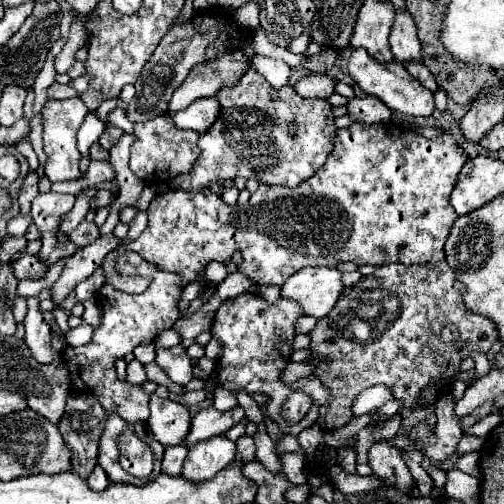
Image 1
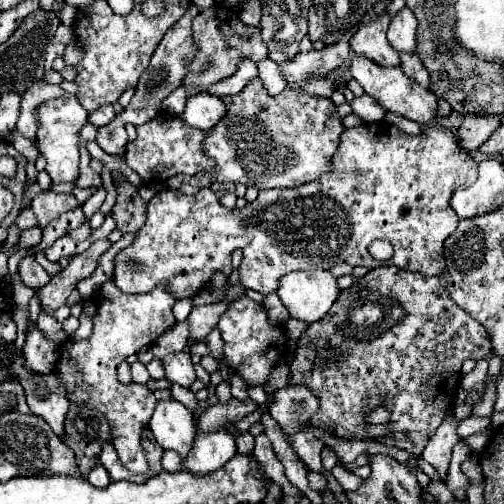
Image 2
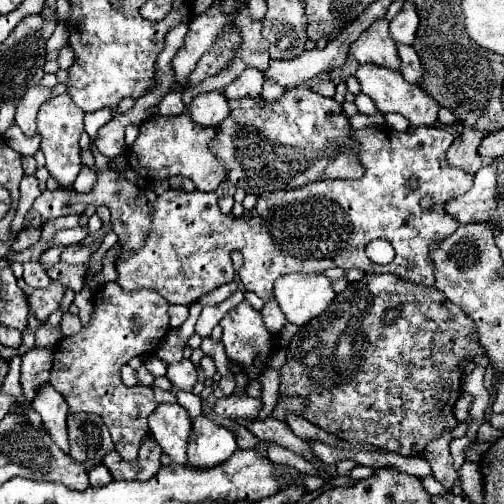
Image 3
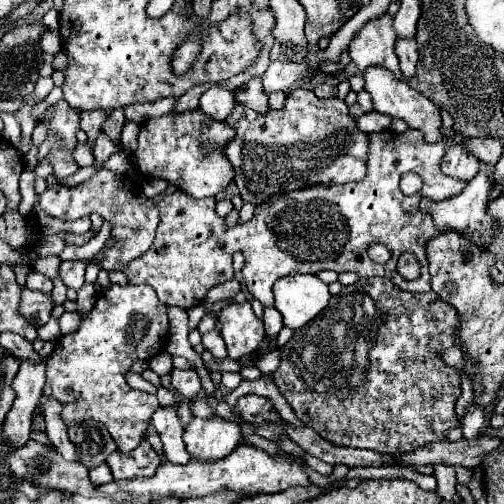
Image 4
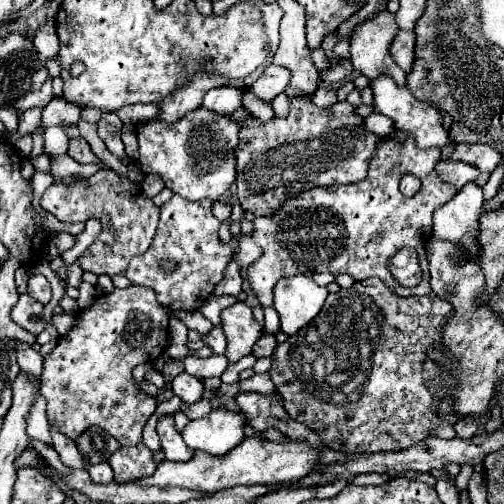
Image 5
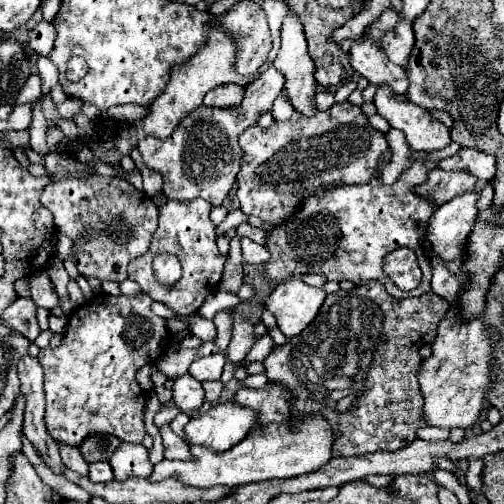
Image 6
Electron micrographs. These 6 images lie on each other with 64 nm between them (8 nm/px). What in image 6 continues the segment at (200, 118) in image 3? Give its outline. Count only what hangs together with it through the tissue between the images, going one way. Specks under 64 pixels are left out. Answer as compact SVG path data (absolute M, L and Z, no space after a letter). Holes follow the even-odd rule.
M222 84L220 88L214 88L206 94L204 104L206 106L216 106L216 108L230 108L242 102L244 96L244 86L240 84Z

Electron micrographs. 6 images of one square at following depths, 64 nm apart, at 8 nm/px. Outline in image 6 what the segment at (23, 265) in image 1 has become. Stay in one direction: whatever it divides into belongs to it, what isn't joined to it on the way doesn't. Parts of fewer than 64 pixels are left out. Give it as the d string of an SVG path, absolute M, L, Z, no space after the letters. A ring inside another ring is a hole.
M44 270L36 272L30 278L30 292L32 292L32 300L46 310L60 306L60 298L58 298L58 294L56 294L56 290L54 290L54 286Z

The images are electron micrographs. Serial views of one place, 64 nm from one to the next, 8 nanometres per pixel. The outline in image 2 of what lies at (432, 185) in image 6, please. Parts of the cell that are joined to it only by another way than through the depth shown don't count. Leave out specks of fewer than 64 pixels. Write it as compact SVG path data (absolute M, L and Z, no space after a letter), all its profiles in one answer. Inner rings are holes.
M466 116L462 126L458 128L460 148L468 154L476 152L478 146L490 138L496 126L500 126L498 116Z

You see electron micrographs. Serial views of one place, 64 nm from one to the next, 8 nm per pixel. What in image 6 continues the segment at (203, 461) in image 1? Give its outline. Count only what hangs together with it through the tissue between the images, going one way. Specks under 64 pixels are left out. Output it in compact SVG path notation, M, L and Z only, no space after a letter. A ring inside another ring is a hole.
M230 400L212 406L198 418L190 418L184 430L190 438L190 444L200 444L216 452L224 452L244 440L254 424L256 412L250 408L240 408L240 404Z

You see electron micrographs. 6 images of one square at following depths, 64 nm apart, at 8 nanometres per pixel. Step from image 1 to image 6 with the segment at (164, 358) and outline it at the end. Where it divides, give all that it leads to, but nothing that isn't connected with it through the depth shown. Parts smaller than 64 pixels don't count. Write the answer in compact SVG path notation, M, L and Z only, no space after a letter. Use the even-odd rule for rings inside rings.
M184 374L180 376L174 386L172 386L172 392L174 392L174 404L180 408L182 414L186 416L192 416L200 410L200 406L204 404L204 388L198 380L194 380L190 374Z

